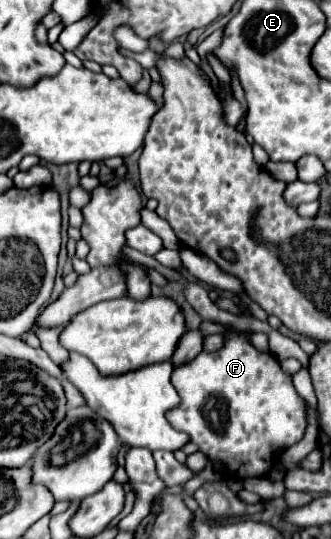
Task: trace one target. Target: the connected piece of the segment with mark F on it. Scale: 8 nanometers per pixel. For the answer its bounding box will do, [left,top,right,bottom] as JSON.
[166,328,308,480]

